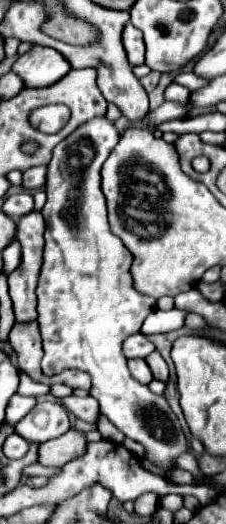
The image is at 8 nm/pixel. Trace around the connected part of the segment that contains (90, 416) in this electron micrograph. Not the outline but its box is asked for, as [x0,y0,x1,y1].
[63,396,101,424]

